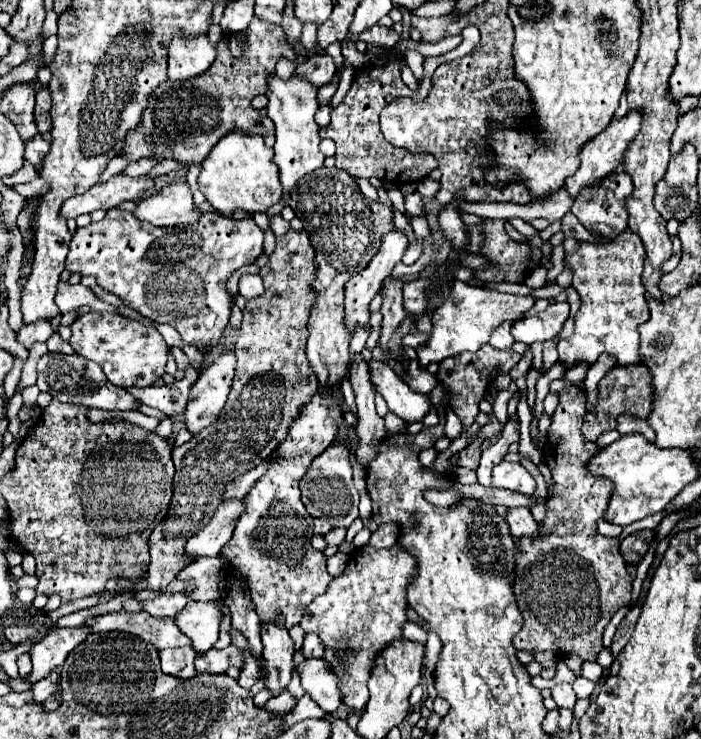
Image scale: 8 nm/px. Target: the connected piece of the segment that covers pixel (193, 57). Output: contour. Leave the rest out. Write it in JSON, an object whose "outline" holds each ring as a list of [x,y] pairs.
{"outline":[[[206,36],[190,40],[172,40],[168,48],[168,78],[190,80],[204,74],[216,58],[216,50]]]}

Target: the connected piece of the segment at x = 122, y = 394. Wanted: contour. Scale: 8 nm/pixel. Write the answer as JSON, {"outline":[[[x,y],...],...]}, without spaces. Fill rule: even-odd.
{"outline":[[[46,352],[38,360],[38,380],[36,386],[42,392],[52,394],[52,398],[62,400],[62,402],[72,402],[80,404],[86,408],[106,408],[106,410],[136,410],[138,402],[132,394],[128,394],[124,388],[118,388],[106,380],[102,368],[94,364],[92,360],[86,360],[78,354],[66,356],[60,352]]]}

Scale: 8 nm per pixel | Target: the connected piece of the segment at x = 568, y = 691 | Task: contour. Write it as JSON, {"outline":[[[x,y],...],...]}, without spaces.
{"outline":[[[558,684],[558,686],[554,686],[552,688],[552,698],[556,700],[558,708],[570,708],[572,710],[574,704],[576,704],[576,694],[574,694],[570,684]]]}

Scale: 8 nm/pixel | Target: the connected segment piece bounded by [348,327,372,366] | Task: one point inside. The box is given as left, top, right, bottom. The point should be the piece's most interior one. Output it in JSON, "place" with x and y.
{"place":[360,336]}

